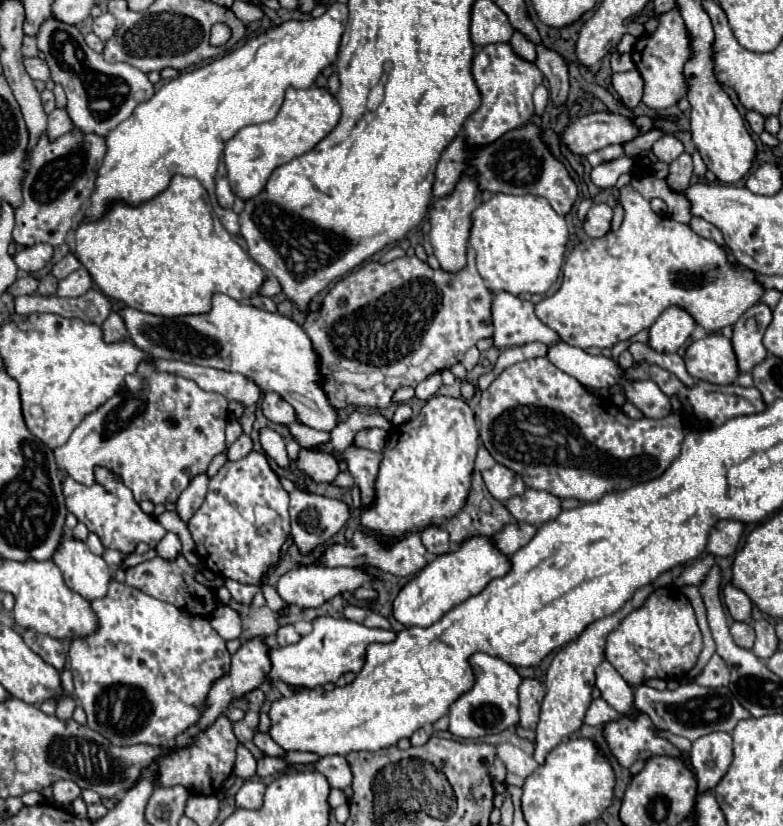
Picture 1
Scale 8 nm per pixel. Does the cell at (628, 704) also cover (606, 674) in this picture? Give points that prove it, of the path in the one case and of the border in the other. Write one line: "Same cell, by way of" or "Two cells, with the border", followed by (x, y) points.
Same cell, by way of (619, 690)

